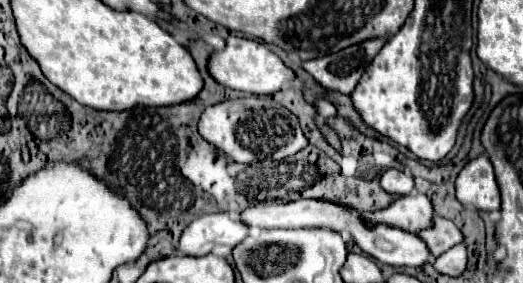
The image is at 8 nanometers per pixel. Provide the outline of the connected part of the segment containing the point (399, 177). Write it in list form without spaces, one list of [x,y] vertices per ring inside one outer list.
[[[386,170],[380,178],[380,186],[388,192],[388,194],[398,194],[398,196],[404,196],[404,194],[410,194],[412,188],[414,188],[414,178],[412,176],[406,176],[404,172],[400,170]]]

